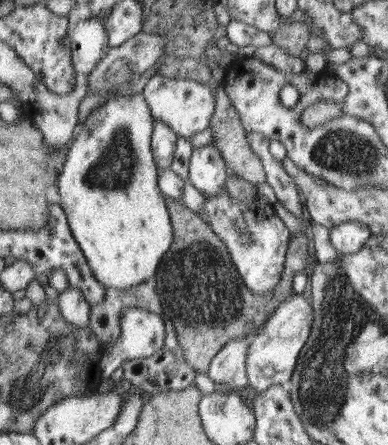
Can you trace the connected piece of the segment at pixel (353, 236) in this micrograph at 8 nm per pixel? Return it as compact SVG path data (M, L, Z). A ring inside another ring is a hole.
M346 222L330 229L330 243L345 255L360 251L371 238L371 231L362 224Z

